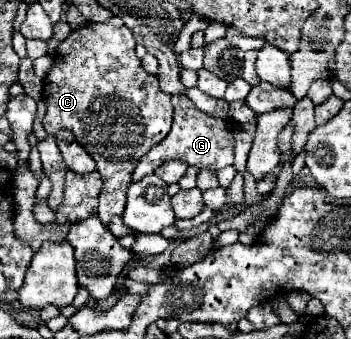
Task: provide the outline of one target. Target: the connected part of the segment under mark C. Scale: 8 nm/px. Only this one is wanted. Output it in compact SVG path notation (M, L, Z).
M110 18L106 22L86 22L84 26L72 30L70 36L58 46L54 54L54 64L44 78L44 128L48 134L56 134L60 128L68 128L70 132L74 132L78 144L82 144L86 152L94 158L96 170L102 176L98 216L104 224L108 224L110 216L122 216L126 190L132 182L132 172L138 160L154 144L164 140L172 126L172 96L164 94L158 86L158 78L142 68L134 46L136 40L122 20Z

